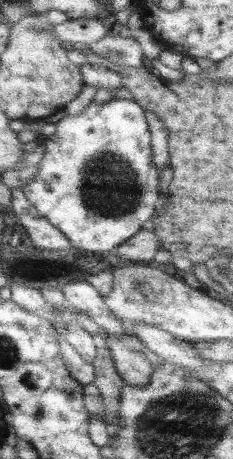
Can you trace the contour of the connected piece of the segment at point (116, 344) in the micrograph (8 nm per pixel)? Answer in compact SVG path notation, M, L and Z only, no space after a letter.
M111 337L105 339L105 343L112 365L124 385L142 387L149 382L152 367L143 354L130 351L121 341Z

